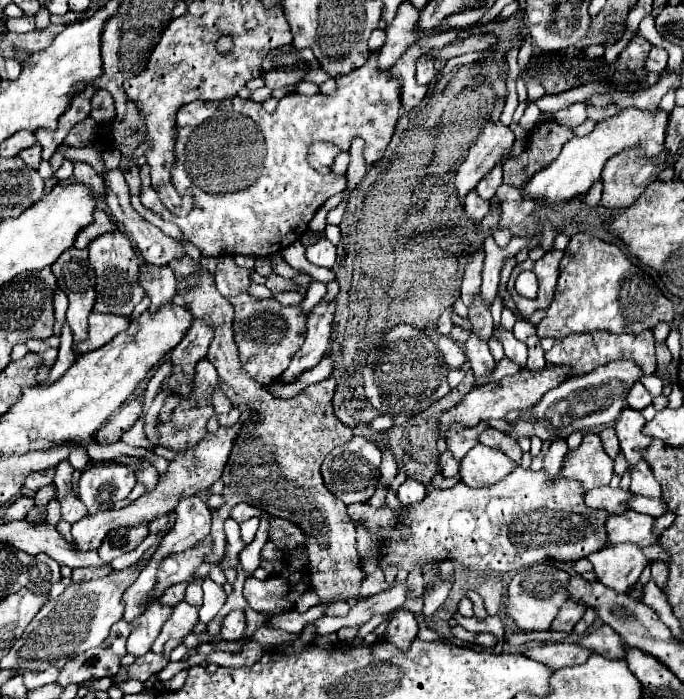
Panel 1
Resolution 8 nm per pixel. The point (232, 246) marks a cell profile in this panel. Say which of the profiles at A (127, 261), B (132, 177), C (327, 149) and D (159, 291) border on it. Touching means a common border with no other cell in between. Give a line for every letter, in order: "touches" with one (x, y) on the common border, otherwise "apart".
A: apart
B: touches (140, 181)
C: touches (308, 152)
D: apart

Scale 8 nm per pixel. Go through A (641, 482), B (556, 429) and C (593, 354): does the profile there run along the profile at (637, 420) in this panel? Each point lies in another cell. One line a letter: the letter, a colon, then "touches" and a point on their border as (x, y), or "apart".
A: touches (635, 463)
B: touches (619, 415)
C: apart

